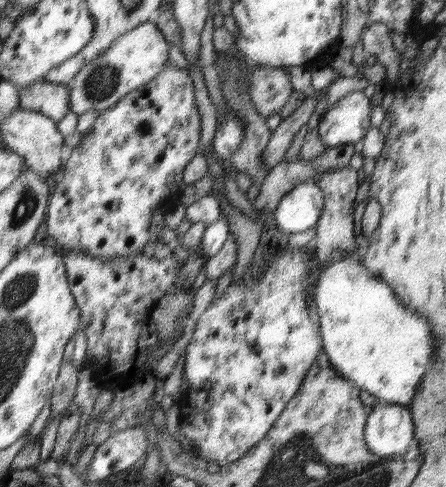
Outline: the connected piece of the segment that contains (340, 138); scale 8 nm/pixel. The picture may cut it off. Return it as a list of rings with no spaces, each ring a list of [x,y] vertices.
[[[363,91],[346,94],[317,120],[317,133],[326,147],[358,143],[364,139],[371,126],[370,99]]]

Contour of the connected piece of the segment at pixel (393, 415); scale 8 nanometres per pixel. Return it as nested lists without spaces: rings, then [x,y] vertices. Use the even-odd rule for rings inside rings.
[[[386,402],[374,405],[365,427],[365,440],[372,452],[386,459],[402,460],[411,454],[414,439],[414,416],[408,406],[391,409]]]

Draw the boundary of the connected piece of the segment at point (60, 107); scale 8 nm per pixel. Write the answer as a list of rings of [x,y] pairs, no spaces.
[[[37,83],[28,87],[16,87],[20,96],[20,107],[38,111],[60,121],[66,117],[68,110],[69,87],[62,84]]]

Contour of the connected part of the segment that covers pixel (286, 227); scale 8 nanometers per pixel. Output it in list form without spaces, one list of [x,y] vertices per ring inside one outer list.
[[[314,180],[301,182],[282,197],[272,217],[286,236],[316,227],[324,211],[323,194]]]

